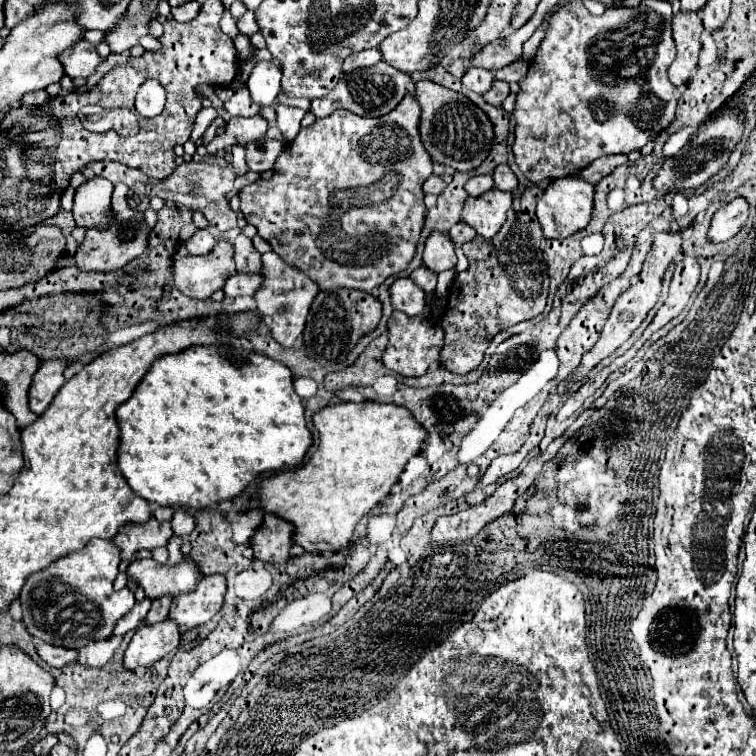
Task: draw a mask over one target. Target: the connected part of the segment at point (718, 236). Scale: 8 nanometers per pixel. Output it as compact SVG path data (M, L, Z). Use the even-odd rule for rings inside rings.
M734 198L724 204L712 218L712 226L708 238L714 242L726 242L736 236L748 222L750 204L746 198Z

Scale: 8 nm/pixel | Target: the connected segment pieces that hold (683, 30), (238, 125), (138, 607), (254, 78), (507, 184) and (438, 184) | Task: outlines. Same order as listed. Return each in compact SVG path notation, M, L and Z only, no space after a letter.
M678 12L672 18L672 32L676 42L676 60L670 66L670 82L674 86L686 84L696 66L698 66L698 52L700 52L700 34L704 26L700 22L698 14L690 12Z
M256 114L252 118L230 118L230 122L226 124L226 130L222 134L216 134L212 138L212 142L208 142L208 154L214 154L218 150L224 150L226 146L248 146L250 142L258 142L260 138L264 138L268 130L268 122Z
M136 602L134 608L132 608L128 614L124 614L124 618L120 618L120 622L116 622L116 626L114 626L114 636L122 636L124 632L136 630L138 624L146 618L148 608L150 608L150 602Z
M258 62L248 78L246 88L250 90L252 102L260 106L272 106L280 92L280 68L270 62Z
M500 164L496 170L494 170L494 182L496 182L496 188L498 190L504 190L504 192L512 192L518 188L518 178L516 174L510 170L508 164Z
M432 174L432 176L424 182L422 188L424 188L426 194L440 194L440 192L446 188L446 182L444 182L440 176L434 176L434 174Z

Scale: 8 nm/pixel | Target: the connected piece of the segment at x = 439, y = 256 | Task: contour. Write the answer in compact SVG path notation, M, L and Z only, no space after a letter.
M432 232L426 240L424 246L424 256L422 264L430 268L432 272L440 274L444 270L456 270L456 254L454 254L454 244L448 238L448 234L442 232Z

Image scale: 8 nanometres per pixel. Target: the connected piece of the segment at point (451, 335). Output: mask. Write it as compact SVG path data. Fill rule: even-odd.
M540 186L528 188L520 198L520 210L504 222L492 240L476 236L462 246L470 266L466 272L454 276L442 314L446 344L440 352L440 364L448 372L464 376L476 370L484 358L484 350L498 332L542 314L550 292L548 266L544 262L546 238L534 214L542 194L544 190Z

